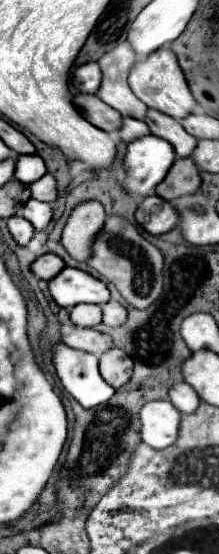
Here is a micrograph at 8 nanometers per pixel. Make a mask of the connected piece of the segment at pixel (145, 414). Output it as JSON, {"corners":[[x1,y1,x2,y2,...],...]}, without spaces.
{"corners":[[168,400,148,402,140,410,140,420,142,420,142,440,148,446,162,450,178,440,182,414]]}

